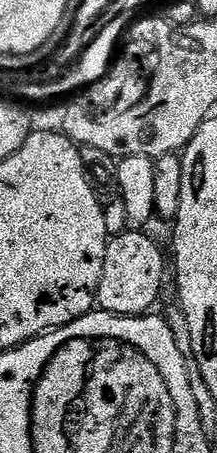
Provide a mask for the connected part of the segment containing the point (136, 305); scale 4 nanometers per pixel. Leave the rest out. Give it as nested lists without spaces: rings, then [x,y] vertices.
[[[123,230],[123,235],[118,235],[109,240],[104,253],[104,269],[100,277],[96,303],[101,310],[109,315],[137,315],[139,317],[155,310],[154,302],[162,295],[162,282],[168,279],[168,259],[162,256],[162,251],[142,231]]]

